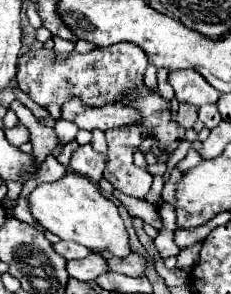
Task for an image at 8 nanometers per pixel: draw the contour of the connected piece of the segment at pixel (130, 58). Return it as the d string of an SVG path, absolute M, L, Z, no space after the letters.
M117 43L117 45L109 45L109 47L99 47L99 49L93 49L89 53L71 51L71 53L65 53L65 59L55 59L53 51L31 51L19 59L17 85L31 99L35 99L39 105L57 103L63 107L63 103L69 97L79 97L89 107L103 107L109 103L127 103L127 93L135 91L143 85L145 69L147 69L145 53L137 45L131 45L131 43Z

